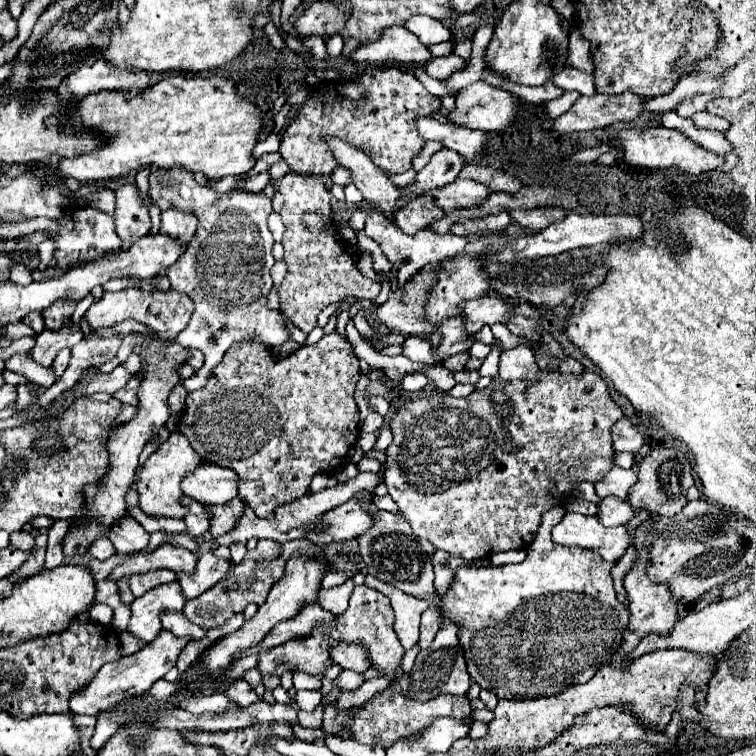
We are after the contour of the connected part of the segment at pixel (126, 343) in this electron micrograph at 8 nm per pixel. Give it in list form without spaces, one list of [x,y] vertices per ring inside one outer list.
[[[129,335],[124,340],[117,351],[117,359],[120,363],[125,363],[128,357],[133,353],[135,346],[139,340],[142,340],[142,335]]]

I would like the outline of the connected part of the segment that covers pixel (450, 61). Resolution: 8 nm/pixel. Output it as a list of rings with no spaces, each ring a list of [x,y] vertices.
[[[451,53],[449,57],[437,57],[437,59],[429,61],[425,65],[425,71],[435,79],[447,79],[447,77],[451,77],[453,73],[457,73],[463,67],[465,67],[465,61],[459,55]]]

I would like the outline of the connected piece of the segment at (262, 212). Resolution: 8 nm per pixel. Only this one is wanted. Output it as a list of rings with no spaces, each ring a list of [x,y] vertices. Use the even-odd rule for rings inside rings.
[[[175,167],[175,171],[151,171],[149,195],[161,211],[165,211],[165,207],[177,207],[177,209],[185,209],[185,211],[195,211],[195,215],[199,217],[197,237],[193,241],[197,247],[191,243],[191,247],[187,247],[185,253],[167,269],[167,279],[171,281],[171,287],[179,293],[189,295],[195,303],[195,313],[191,315],[189,329],[185,331],[185,335],[189,335],[189,337],[177,335],[177,341],[183,347],[195,347],[205,353],[205,365],[193,377],[184,379],[183,387],[187,391],[195,391],[195,389],[203,387],[207,383],[211,367],[221,363],[225,351],[231,347],[233,341],[255,337],[261,343],[267,343],[271,347],[277,347],[277,345],[283,345],[285,341],[289,341],[291,333],[287,331],[287,319],[283,317],[281,311],[269,309],[269,305],[267,305],[267,297],[273,287],[269,271],[275,263],[275,259],[271,255],[273,235],[267,229],[267,217],[273,213],[271,199],[263,193],[257,193],[257,195],[245,193],[245,191],[217,193],[209,187],[197,185],[193,175],[189,171],[183,171],[183,167]]]

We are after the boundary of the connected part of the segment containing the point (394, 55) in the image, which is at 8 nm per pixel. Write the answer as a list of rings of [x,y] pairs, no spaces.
[[[389,27],[379,39],[359,45],[357,51],[353,51],[353,55],[349,55],[347,59],[371,65],[401,65],[429,61],[431,53],[405,27]]]

